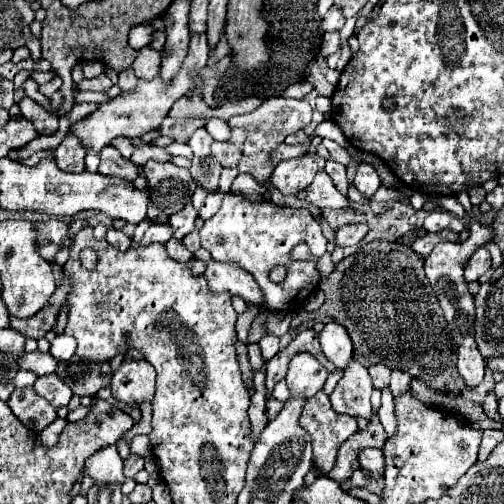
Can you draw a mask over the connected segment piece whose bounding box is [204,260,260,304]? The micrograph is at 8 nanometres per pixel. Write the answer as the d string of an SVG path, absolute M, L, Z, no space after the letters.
M210 260L204 276L212 290L228 290L230 294L242 296L244 302L260 304L260 288L256 286L254 278L238 264Z

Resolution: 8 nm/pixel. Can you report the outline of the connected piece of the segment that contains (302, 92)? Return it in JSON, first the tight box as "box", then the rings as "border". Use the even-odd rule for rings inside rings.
{"box":[280,82,312,100],"border":[[[300,82],[300,84],[294,84],[294,86],[288,86],[280,96],[282,98],[298,98],[302,100],[304,96],[308,96],[312,90],[312,84],[310,82]]]}

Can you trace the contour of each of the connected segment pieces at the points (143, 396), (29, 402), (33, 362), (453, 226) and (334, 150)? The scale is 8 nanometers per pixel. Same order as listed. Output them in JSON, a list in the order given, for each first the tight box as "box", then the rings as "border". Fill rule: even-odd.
[{"box":[112,360,156,406],"border":[[[124,360],[118,372],[112,376],[112,396],[114,400],[128,406],[142,406],[144,402],[152,402],[156,394],[156,370],[146,360]]]},{"box":[8,388,56,432],"border":[[[34,388],[14,390],[14,394],[8,400],[8,406],[12,408],[14,416],[34,432],[44,430],[56,420],[56,410],[48,406],[48,402],[44,402],[44,398],[40,398],[34,392]]]},{"box":[18,352,56,376],"border":[[[32,352],[32,354],[22,354],[18,358],[18,366],[20,370],[30,370],[30,372],[36,372],[38,376],[44,376],[56,370],[56,360],[50,354]]]},{"box":[424,210,464,232],"border":[[[432,210],[426,220],[424,220],[426,232],[440,232],[440,230],[452,230],[452,232],[462,232],[464,224],[460,218],[446,210]]]},{"box":[322,138,352,166],"border":[[[324,138],[322,139],[322,144],[326,146],[331,158],[336,162],[339,162],[344,166],[347,166],[351,162],[352,159],[349,153],[336,142]]]}]

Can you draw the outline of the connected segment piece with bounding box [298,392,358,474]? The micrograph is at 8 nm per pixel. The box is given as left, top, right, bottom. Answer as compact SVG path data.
M318 392L306 400L298 424L310 434L314 450L314 466L328 474L336 464L338 448L358 430L358 424L352 416L336 414L330 408L328 396Z

